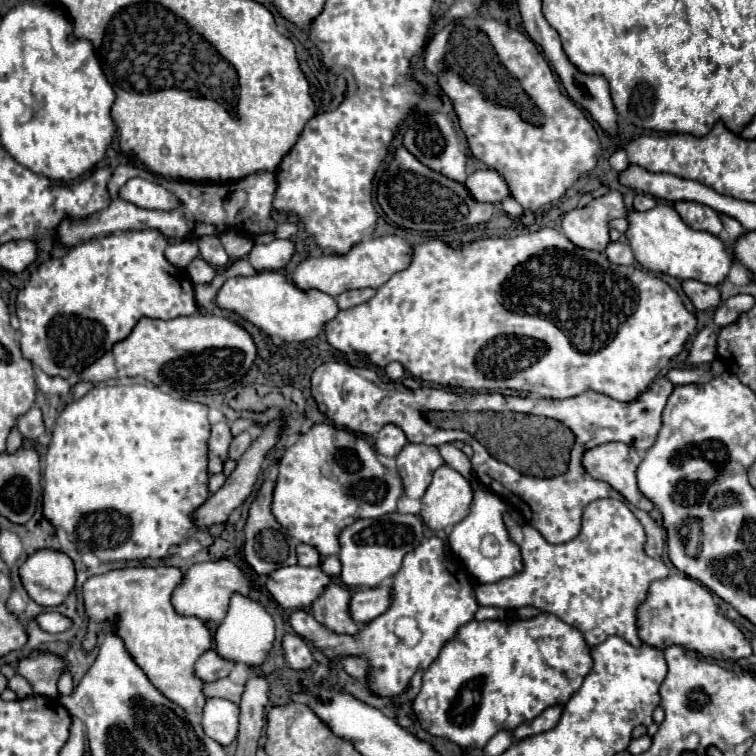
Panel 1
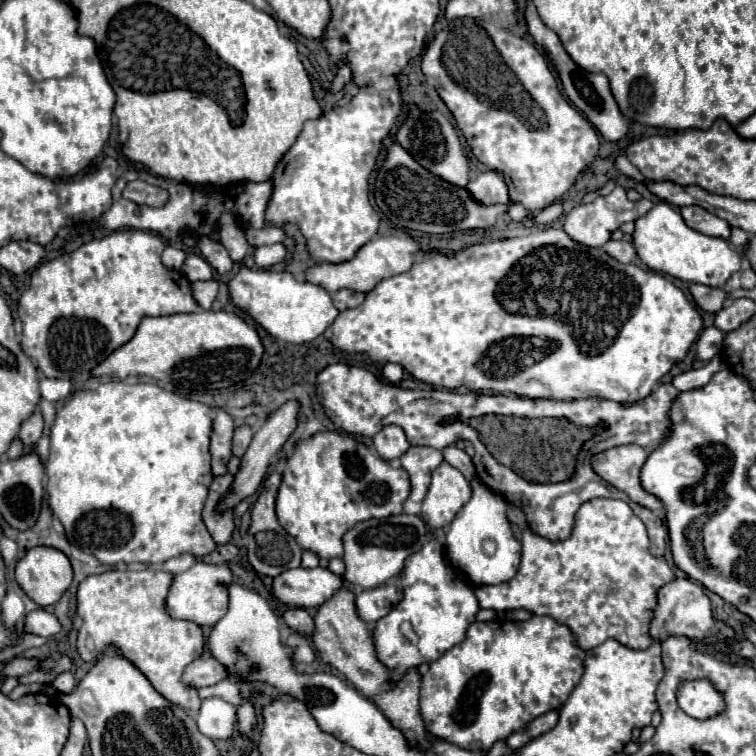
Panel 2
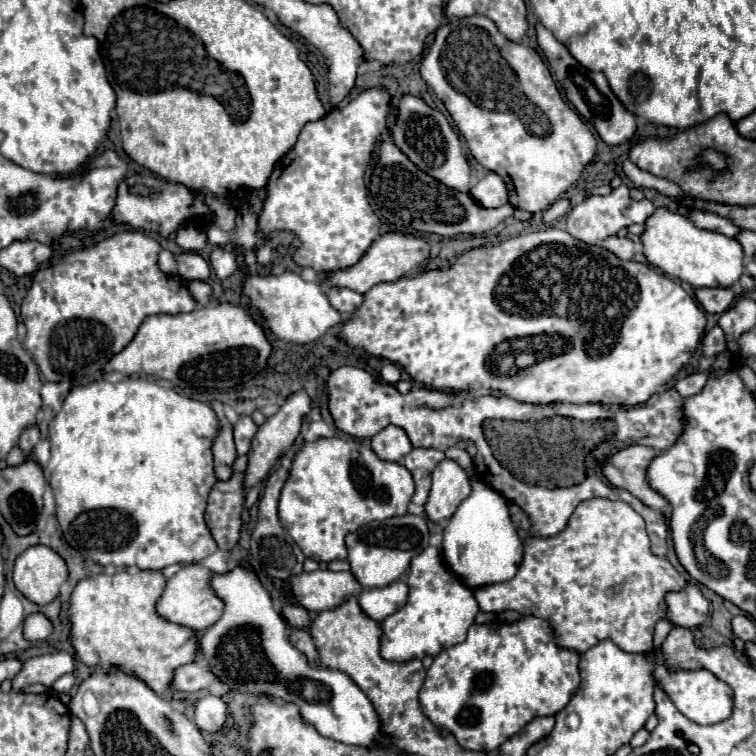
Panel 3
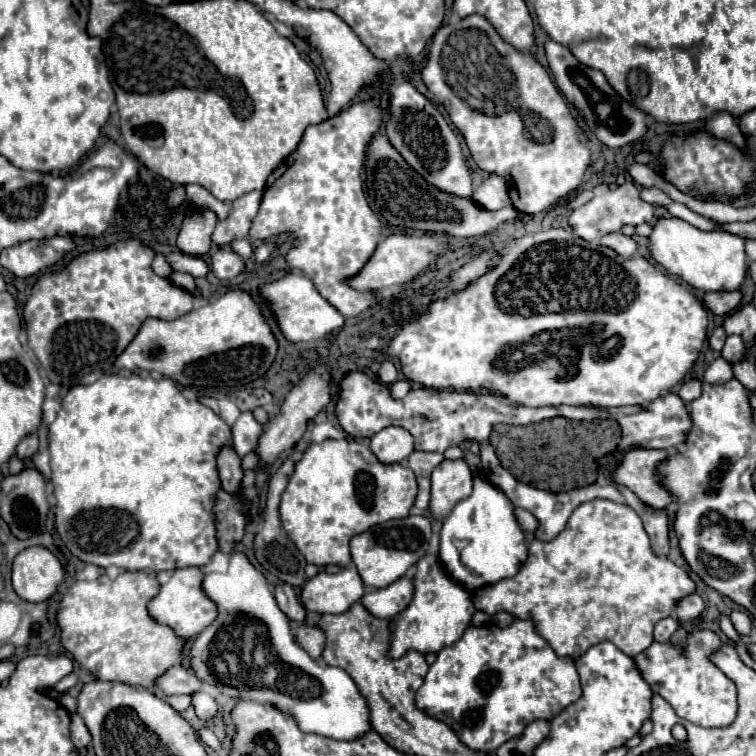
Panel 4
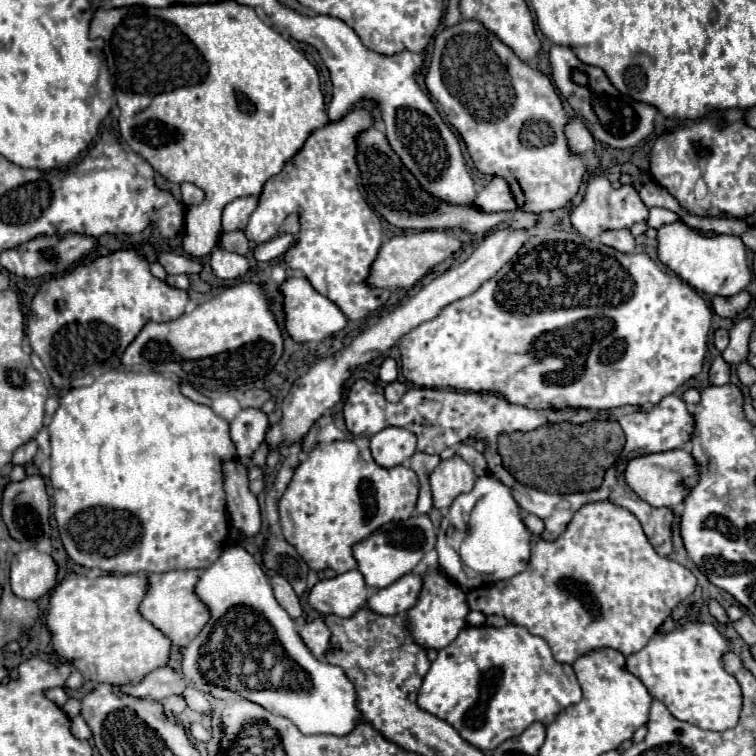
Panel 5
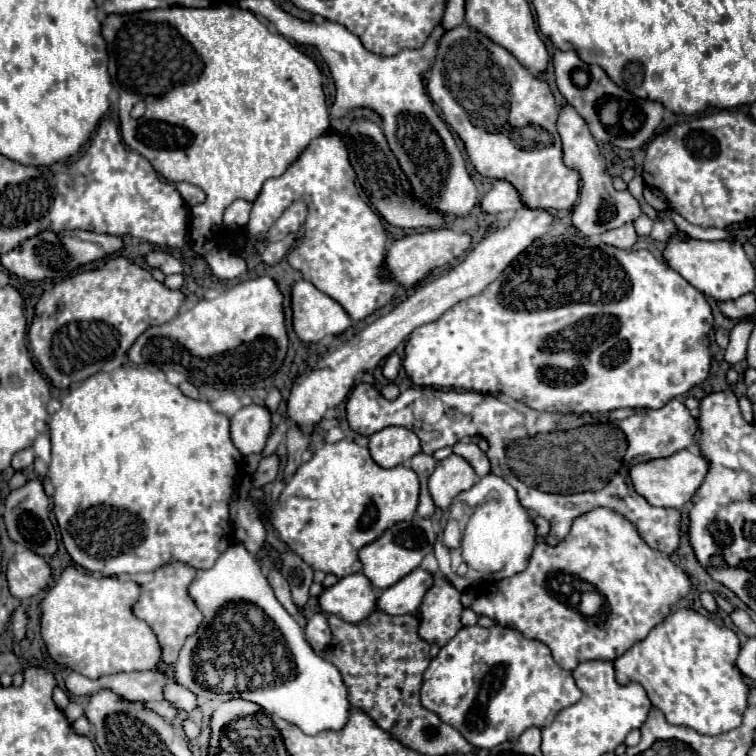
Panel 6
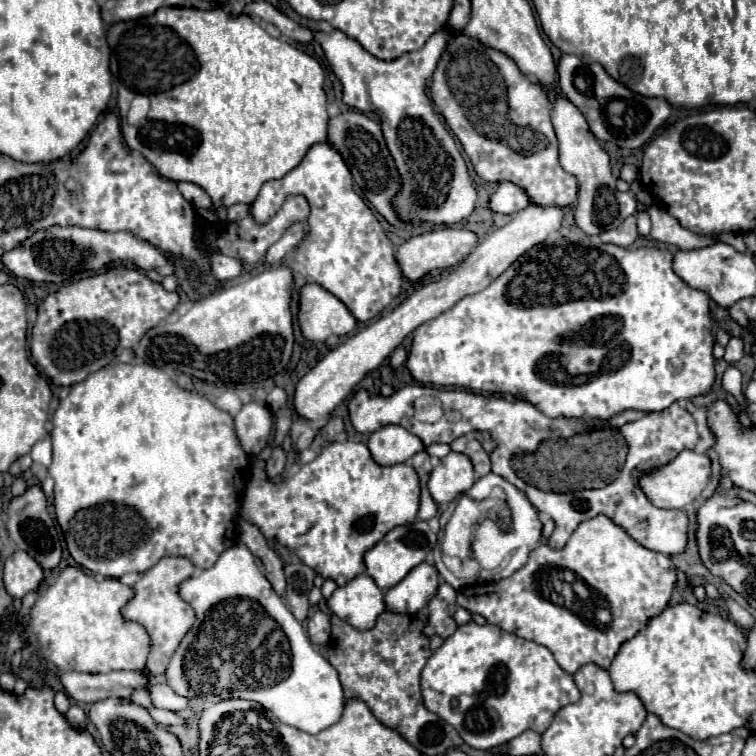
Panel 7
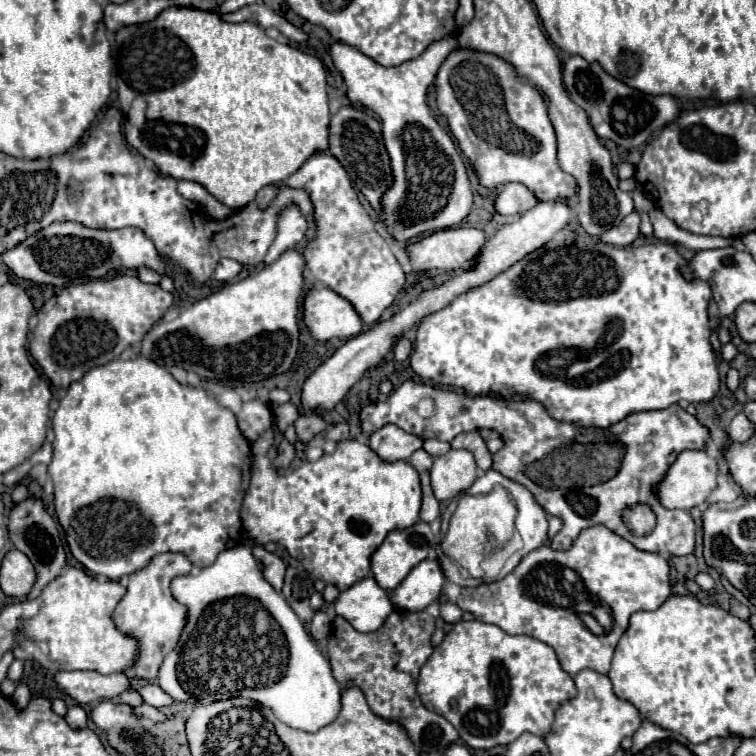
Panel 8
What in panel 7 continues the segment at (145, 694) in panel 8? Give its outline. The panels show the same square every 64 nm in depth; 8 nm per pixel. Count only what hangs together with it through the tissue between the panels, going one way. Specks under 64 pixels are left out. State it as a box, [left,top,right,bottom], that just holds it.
[148,684,190,712]

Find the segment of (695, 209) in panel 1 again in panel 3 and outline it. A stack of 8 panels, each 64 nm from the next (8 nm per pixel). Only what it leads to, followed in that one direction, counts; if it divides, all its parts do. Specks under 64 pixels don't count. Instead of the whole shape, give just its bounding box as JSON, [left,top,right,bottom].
[690,210,744,236]

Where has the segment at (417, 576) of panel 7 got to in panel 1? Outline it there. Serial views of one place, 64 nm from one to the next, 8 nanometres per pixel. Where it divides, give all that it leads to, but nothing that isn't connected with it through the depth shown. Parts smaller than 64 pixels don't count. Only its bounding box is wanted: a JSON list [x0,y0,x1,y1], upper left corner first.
[350,586,392,624]

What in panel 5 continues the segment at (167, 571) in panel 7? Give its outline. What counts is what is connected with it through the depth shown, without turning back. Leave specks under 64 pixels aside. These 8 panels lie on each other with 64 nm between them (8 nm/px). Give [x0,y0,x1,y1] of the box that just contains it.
[140,570,208,656]

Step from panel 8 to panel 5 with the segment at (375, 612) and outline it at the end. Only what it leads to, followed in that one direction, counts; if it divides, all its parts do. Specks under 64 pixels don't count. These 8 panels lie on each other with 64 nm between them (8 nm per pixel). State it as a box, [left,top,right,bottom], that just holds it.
[308,570,370,618]

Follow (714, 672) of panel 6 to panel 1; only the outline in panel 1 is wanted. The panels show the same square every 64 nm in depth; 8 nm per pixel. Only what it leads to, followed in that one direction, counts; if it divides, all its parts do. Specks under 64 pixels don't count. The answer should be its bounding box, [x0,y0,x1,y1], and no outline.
[688,688,708,710]

